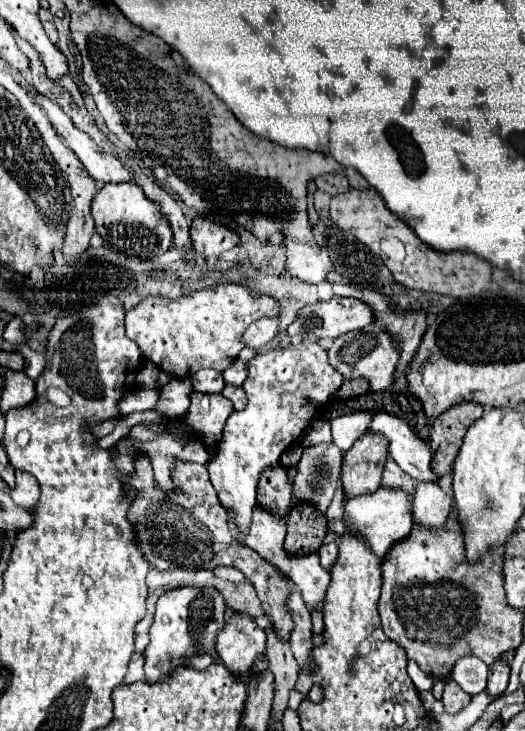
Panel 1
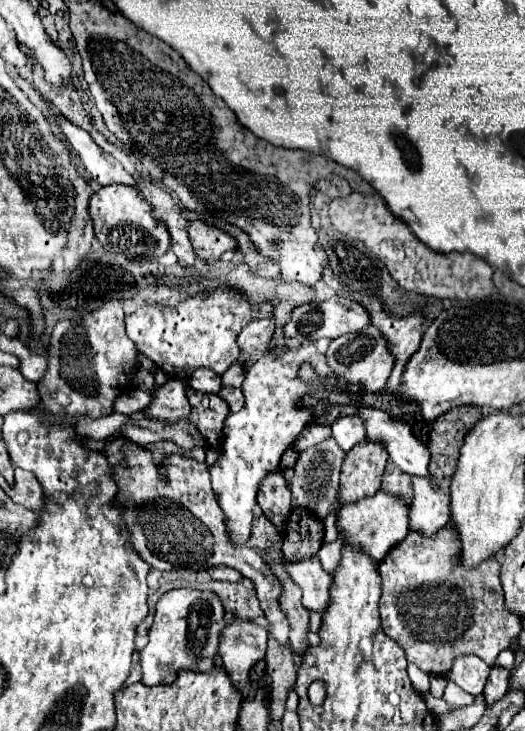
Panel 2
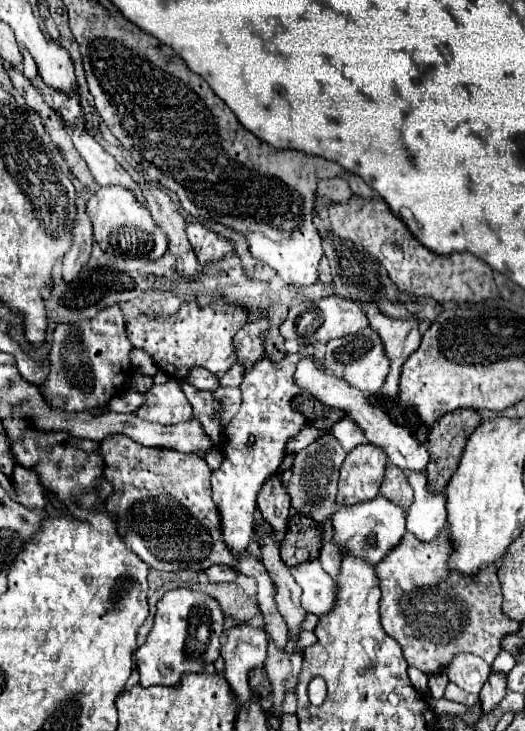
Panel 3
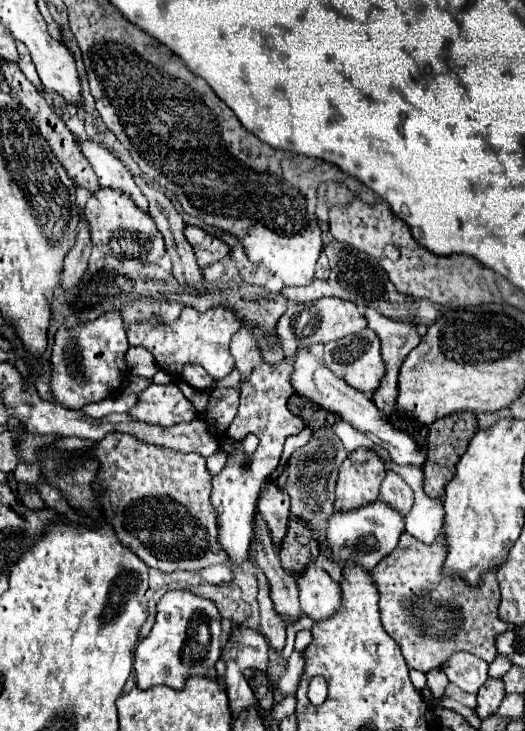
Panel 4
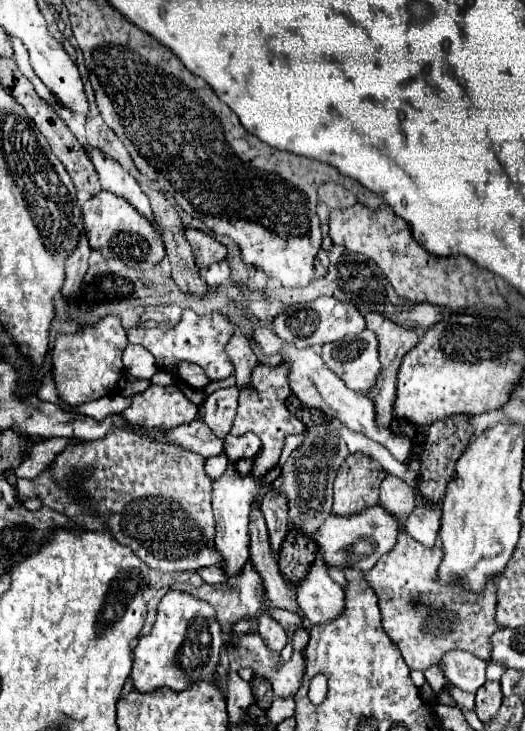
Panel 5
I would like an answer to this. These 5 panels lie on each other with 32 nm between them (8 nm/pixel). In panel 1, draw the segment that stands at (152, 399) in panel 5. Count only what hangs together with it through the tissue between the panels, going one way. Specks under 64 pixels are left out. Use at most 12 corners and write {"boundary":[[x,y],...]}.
{"boundary":[[172,378],[162,386],[156,412],[170,420],[188,412],[192,380]]}

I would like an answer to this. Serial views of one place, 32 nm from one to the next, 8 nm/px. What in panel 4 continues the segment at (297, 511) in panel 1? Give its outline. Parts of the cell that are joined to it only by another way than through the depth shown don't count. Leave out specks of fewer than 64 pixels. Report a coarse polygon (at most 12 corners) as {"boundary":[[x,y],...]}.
{"boundary":[[290,518],[280,544],[284,568],[298,570],[320,556],[304,520]]}

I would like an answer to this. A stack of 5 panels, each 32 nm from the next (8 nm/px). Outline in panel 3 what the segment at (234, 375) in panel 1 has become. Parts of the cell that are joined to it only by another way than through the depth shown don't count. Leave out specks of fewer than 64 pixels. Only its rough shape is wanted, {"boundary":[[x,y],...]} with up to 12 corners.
{"boundary":[[235,363],[220,380],[223,387],[239,387],[244,371]]}

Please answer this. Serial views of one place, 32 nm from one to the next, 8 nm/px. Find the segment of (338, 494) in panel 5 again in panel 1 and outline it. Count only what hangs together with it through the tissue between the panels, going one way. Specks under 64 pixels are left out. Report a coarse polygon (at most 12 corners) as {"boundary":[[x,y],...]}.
{"boundary":[[366,432],[344,454],[346,498],[374,492],[388,440]]}

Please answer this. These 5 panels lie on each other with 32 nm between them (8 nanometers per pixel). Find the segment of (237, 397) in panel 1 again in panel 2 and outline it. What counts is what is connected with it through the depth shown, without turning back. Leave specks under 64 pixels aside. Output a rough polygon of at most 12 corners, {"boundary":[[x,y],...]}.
{"boundary":[[226,386],[220,396],[232,404],[232,412],[242,410],[244,394],[240,388]]}

